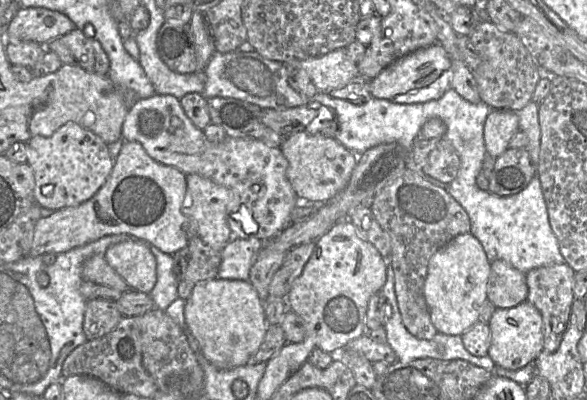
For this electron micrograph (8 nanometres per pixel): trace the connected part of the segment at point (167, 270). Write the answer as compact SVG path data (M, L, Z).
M151 243L145 244L148 245L156 259L157 280L149 295L155 308L165 311L174 300L179 298L177 293L179 280L173 270L173 257Z

